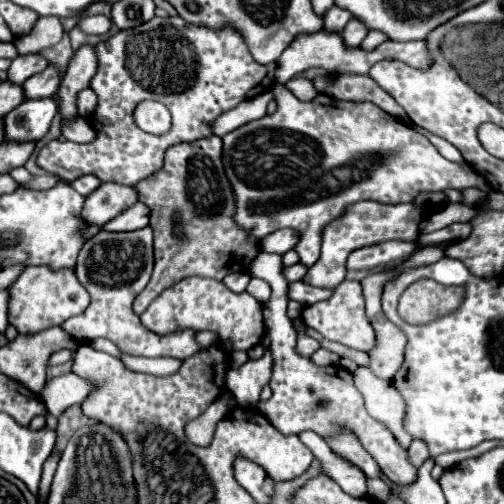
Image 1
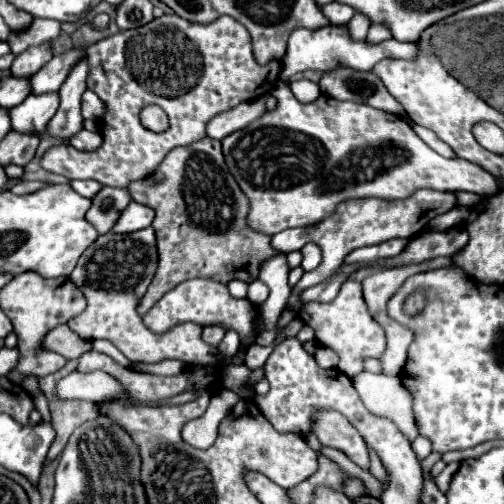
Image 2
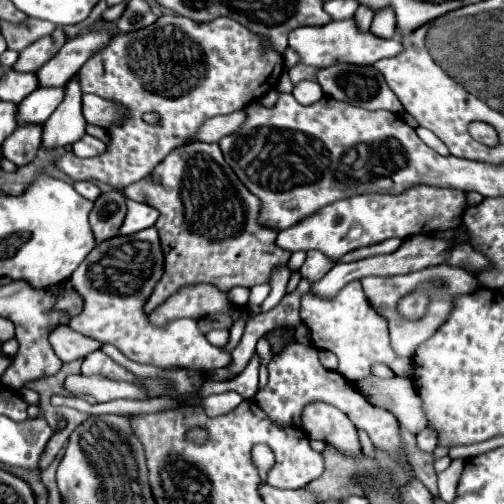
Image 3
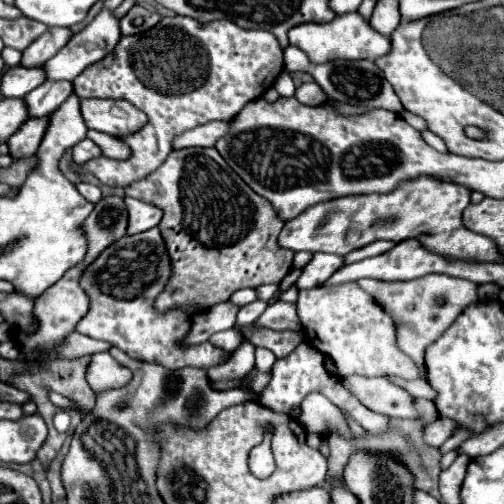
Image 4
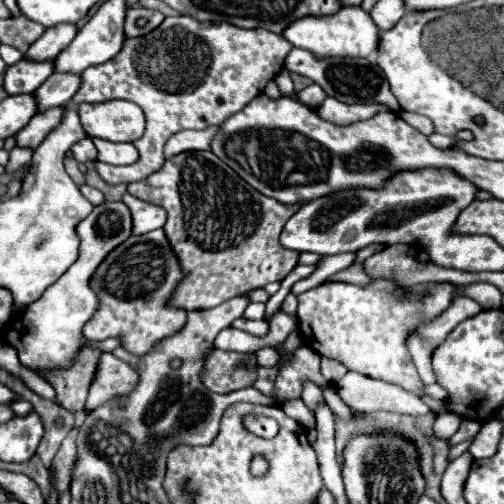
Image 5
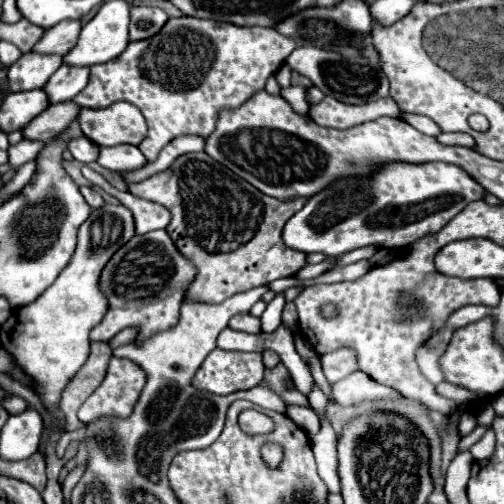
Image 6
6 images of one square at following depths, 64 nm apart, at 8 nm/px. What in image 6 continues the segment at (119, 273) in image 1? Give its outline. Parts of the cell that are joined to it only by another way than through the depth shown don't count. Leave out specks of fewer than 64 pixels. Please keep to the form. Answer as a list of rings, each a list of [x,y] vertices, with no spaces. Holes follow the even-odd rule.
[[[166,230],[134,236],[126,242],[106,264],[100,276],[100,288],[110,300],[110,308],[104,320],[90,332],[90,340],[108,342],[122,328],[138,326],[138,340],[144,340],[156,332],[168,330],[178,322],[180,302],[188,290],[188,284],[196,278],[196,266],[180,254]]]

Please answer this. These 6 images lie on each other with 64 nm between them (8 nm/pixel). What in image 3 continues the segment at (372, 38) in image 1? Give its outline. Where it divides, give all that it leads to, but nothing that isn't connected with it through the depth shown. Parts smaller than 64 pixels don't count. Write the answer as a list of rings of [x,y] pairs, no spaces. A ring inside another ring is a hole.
[[[386,6],[386,8],[382,8],[382,10],[378,10],[374,14],[370,32],[376,34],[378,38],[394,38],[394,34],[396,34],[396,18],[394,18],[394,10],[390,6]]]

